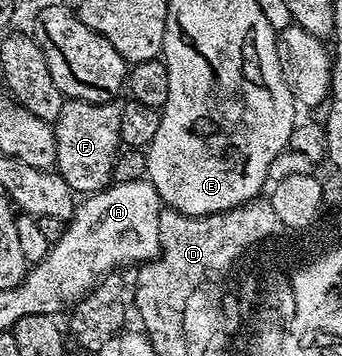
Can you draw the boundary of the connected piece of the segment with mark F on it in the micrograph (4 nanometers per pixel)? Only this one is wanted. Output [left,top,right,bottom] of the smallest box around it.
[53,99,123,198]

